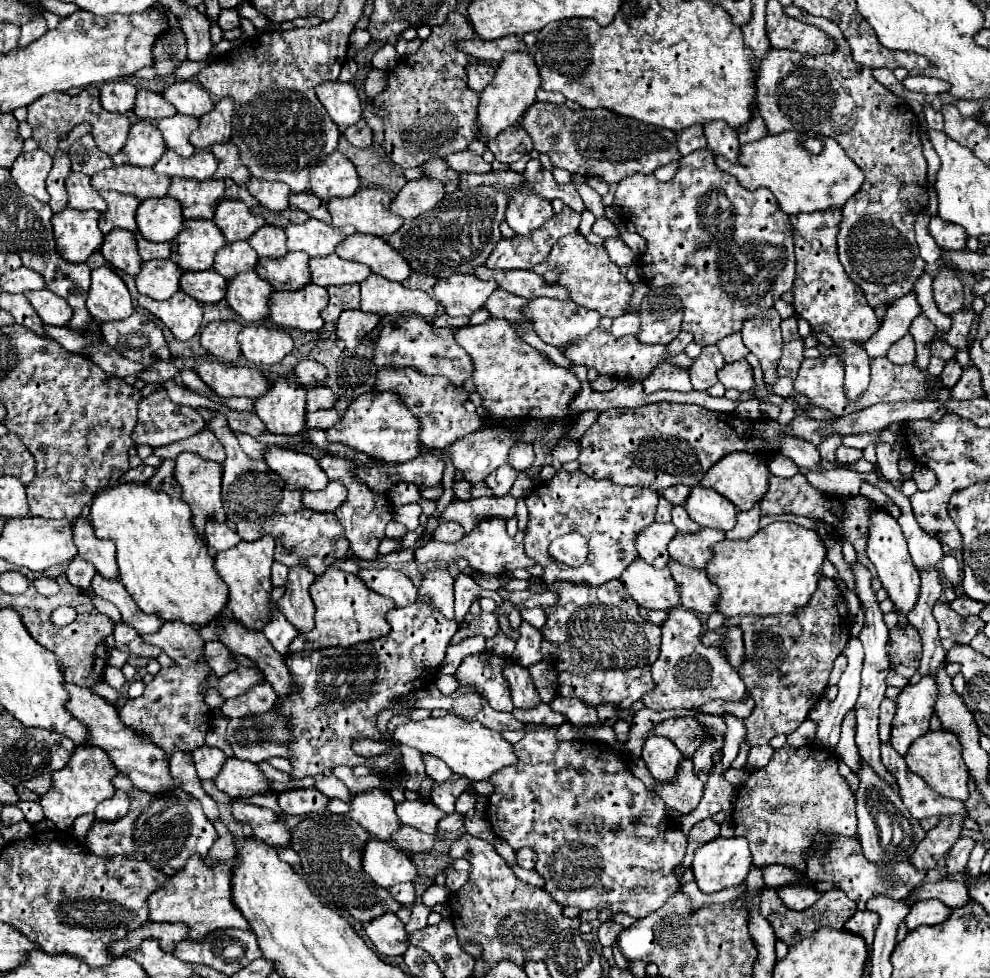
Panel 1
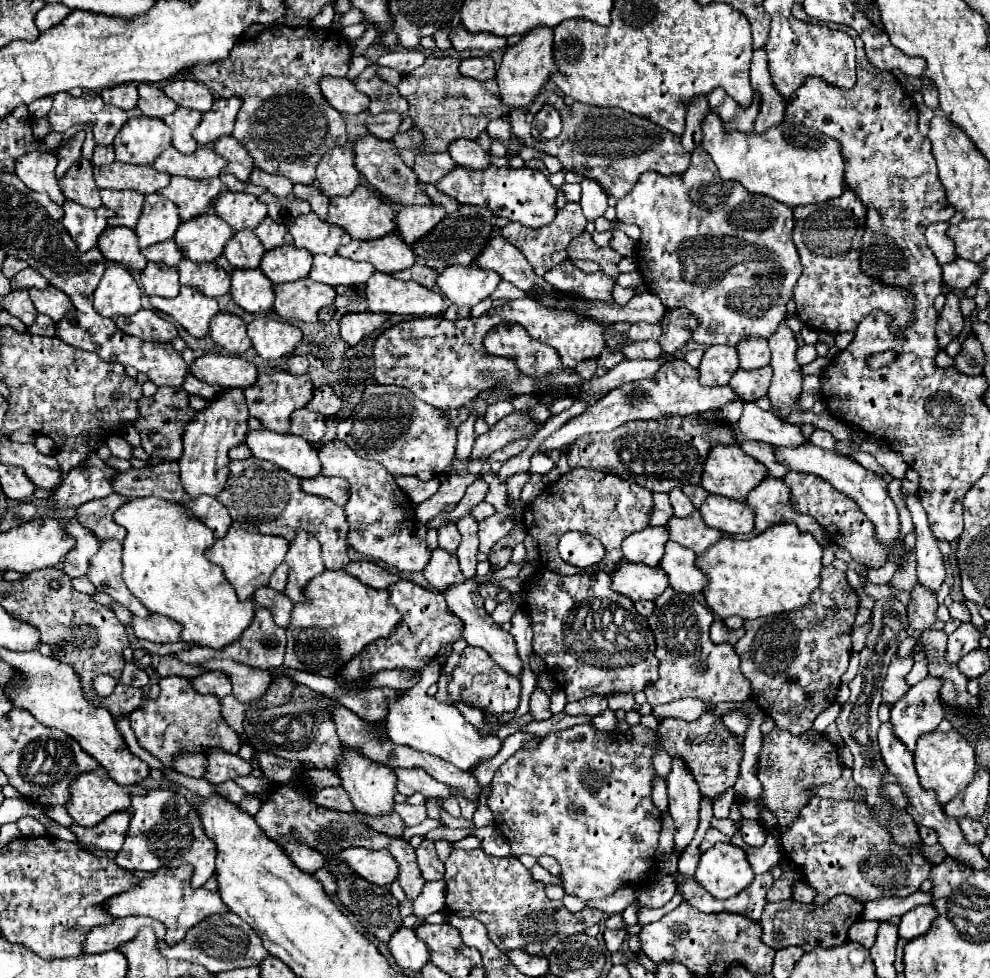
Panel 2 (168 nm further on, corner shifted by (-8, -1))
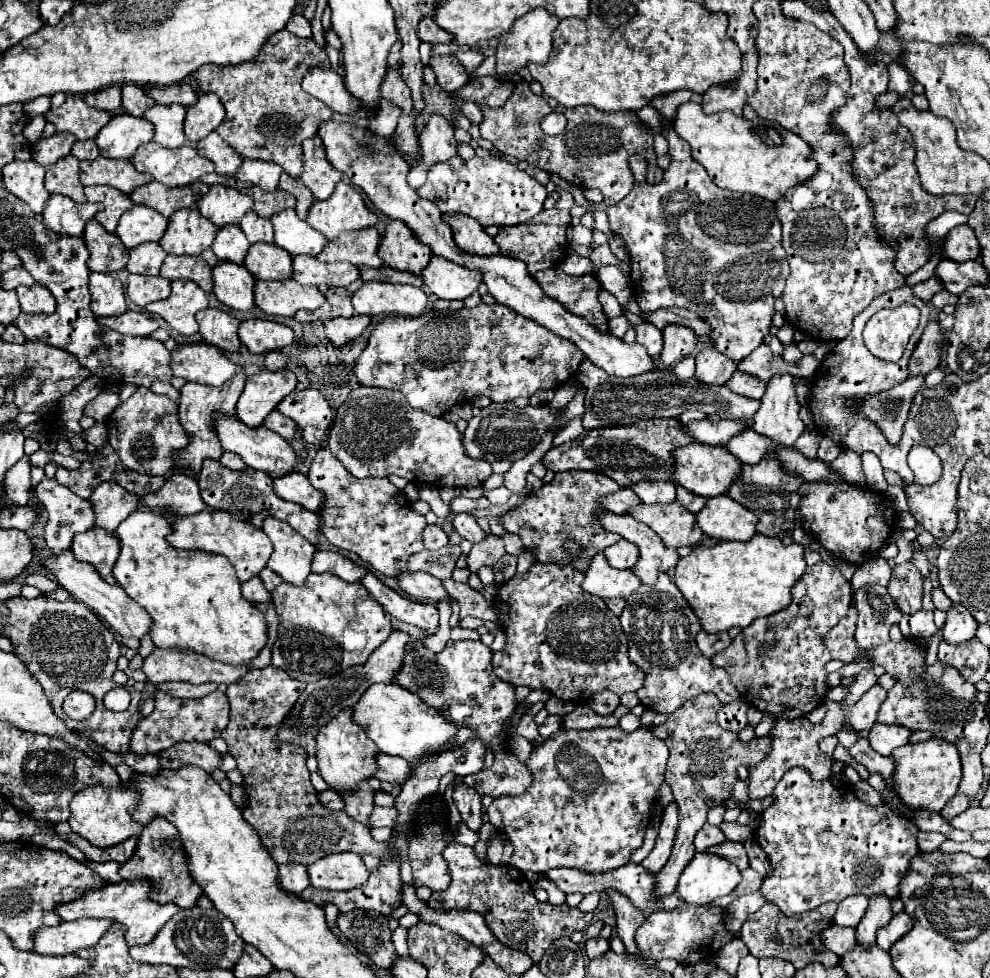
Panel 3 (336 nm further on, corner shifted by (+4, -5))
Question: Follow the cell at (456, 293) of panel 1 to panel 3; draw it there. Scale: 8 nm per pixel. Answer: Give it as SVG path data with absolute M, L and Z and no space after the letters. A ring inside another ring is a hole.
M432 256L430 264L422 272L424 286L430 288L442 300L464 300L482 282L480 272L458 266L456 262Z

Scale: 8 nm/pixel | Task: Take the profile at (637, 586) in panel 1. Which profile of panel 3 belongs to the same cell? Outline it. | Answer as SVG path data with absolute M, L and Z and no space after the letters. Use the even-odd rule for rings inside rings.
M598 552L584 572L582 588L598 598L626 598L640 586L640 580L634 576L632 570L616 570L610 568L606 556Z

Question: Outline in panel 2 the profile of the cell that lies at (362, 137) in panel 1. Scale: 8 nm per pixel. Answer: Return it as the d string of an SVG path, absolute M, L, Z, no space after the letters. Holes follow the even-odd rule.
M384 112L384 114L376 114L376 116L370 114L364 126L366 126L368 134L380 136L380 140L390 140L400 126L400 114L394 114L394 112Z

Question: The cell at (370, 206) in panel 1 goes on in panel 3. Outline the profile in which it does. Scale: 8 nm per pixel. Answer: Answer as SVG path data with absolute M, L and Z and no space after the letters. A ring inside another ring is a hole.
M338 182L332 196L324 202L316 200L308 210L306 222L320 230L328 240L348 230L362 230L376 224L376 214L366 208L360 192L346 182Z

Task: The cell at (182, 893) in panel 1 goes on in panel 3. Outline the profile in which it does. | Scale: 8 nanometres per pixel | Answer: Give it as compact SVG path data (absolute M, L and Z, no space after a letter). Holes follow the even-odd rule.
M122 880L120 884L104 884L102 888L88 892L88 896L80 896L80 900L60 904L60 908L56 908L56 914L64 922L72 922L72 920L80 920L80 918L108 918L112 922L120 922L126 926L124 938L126 938L128 946L144 946L144 944L152 942L152 938L160 932L160 928L176 912L180 912L180 908L176 904L158 904L158 902L150 900L148 890L150 890L148 880L136 880L136 882Z

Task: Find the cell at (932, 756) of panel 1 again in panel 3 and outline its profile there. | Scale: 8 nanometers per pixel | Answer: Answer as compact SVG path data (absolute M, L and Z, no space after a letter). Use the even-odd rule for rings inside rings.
M930 738L918 744L906 744L892 752L894 772L892 786L900 802L908 808L926 808L932 812L940 812L944 804L956 794L958 784L962 780L962 766L958 748L944 738Z

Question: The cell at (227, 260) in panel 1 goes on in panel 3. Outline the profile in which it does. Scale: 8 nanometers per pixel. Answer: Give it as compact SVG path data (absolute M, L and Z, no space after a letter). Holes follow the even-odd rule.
M228 224L228 228L218 230L212 250L218 256L218 260L230 260L230 262L242 264L244 256L248 252L248 246L250 244L248 244L244 232L240 230L240 226Z

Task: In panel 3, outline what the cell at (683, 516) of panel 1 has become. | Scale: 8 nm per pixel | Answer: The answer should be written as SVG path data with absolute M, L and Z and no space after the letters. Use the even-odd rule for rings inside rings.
M640 480L632 484L632 492L646 504L676 500L676 484L670 480Z

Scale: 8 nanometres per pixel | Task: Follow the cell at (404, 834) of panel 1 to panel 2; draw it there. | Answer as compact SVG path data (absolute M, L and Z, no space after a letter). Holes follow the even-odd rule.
M392 812L392 816L384 816L384 818L368 818L364 816L368 826L374 828L376 832L382 832L386 836L396 836L396 838L402 838L402 832L404 832L404 822L400 820L400 816L396 816L396 812Z

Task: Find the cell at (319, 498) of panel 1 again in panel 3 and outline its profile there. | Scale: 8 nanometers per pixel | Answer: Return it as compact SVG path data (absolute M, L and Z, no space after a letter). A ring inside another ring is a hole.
M290 472L288 476L280 476L280 478L274 478L272 480L272 490L288 500L288 502L294 502L294 504L300 504L302 508L308 508L310 512L316 512L322 504L322 494L312 488L310 480L300 474L300 472Z

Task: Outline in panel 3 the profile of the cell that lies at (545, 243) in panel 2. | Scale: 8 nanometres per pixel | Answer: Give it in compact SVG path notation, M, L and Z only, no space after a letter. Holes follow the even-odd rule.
M556 208L542 210L538 216L534 216L532 220L528 220L524 224L500 228L494 242L498 244L500 254L522 260L530 274L534 274L538 270L544 270L544 268L554 268L554 266L558 266L558 262L562 258L562 252L566 252L566 248L568 248L566 228L570 226L570 218L572 216L566 210L556 210Z

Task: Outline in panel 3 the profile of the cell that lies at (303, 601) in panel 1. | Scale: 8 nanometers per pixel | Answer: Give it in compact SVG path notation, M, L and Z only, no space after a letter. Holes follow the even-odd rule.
M272 516L264 520L262 530L274 544L268 568L290 584L304 584L310 574L312 554L316 548L304 540L288 522L280 522Z

